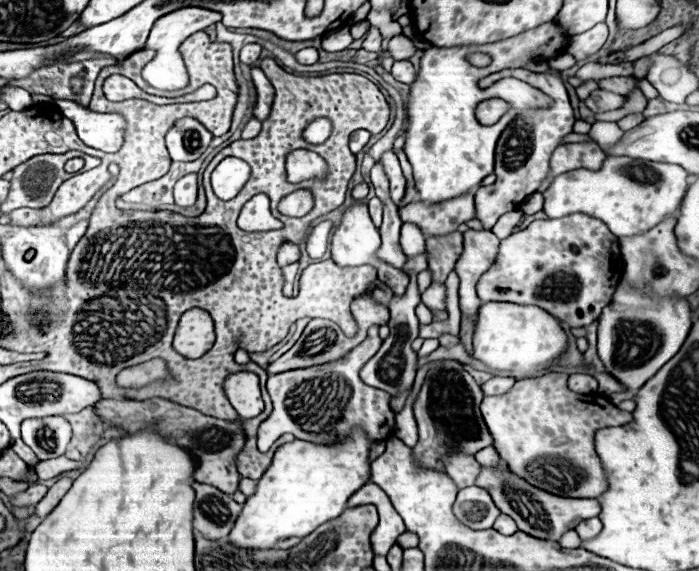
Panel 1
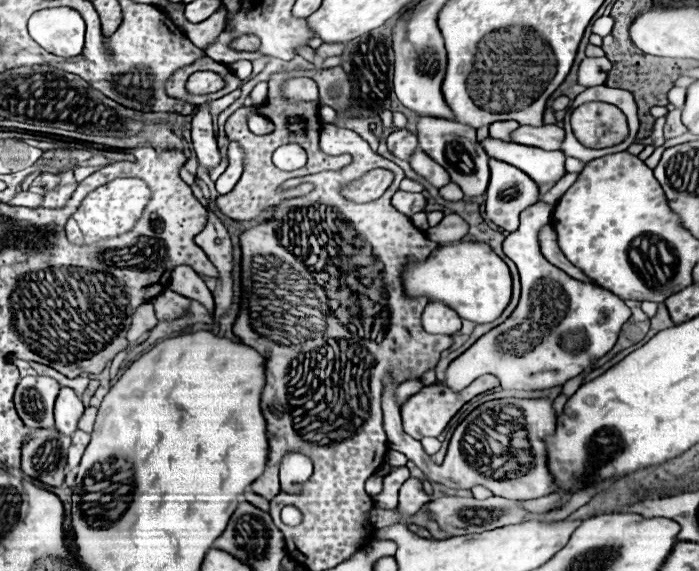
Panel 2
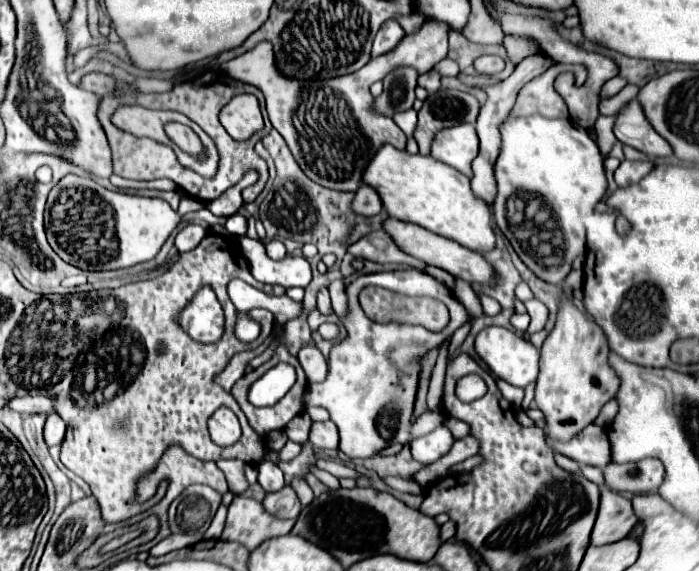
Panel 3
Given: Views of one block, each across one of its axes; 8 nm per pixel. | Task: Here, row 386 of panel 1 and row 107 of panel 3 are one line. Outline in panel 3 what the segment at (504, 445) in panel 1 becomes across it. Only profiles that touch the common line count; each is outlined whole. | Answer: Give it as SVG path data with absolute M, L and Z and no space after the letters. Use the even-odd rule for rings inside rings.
M552 66L546 70L542 76L530 80L518 94L514 108L510 110L510 118L520 118L520 116L530 116L530 114L542 114L548 118L570 118L568 106L562 100L562 96L554 90L554 78L560 72L574 72L576 80L584 80L584 66Z

